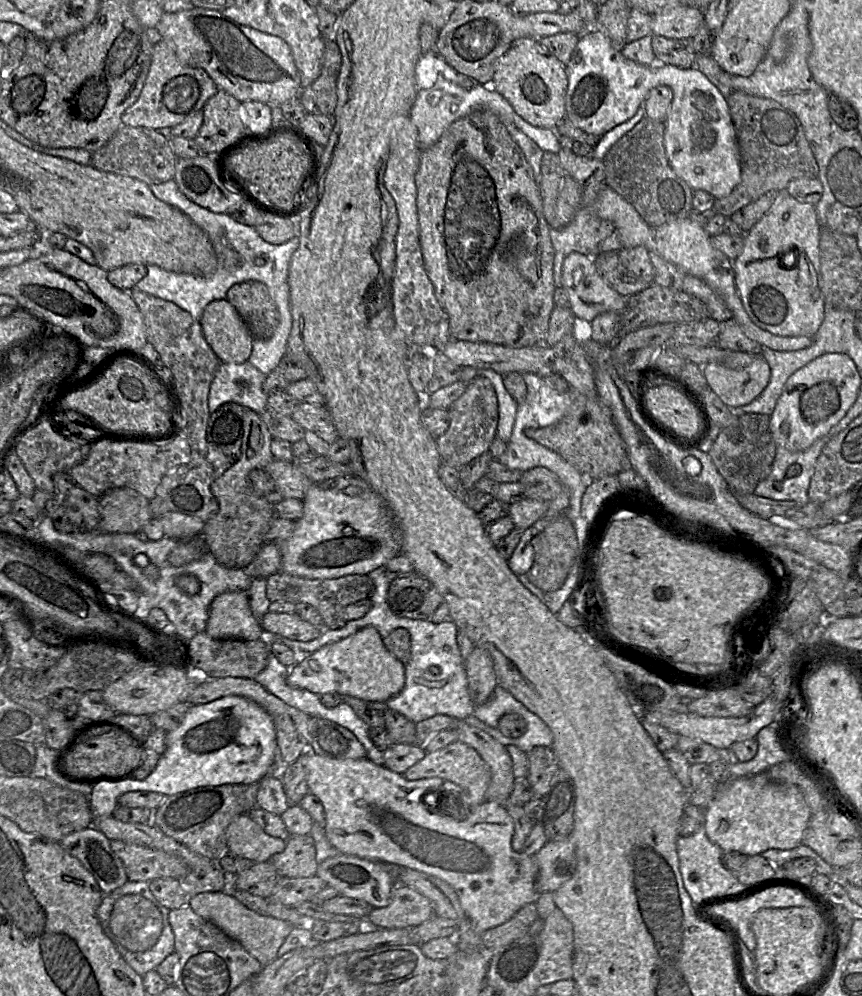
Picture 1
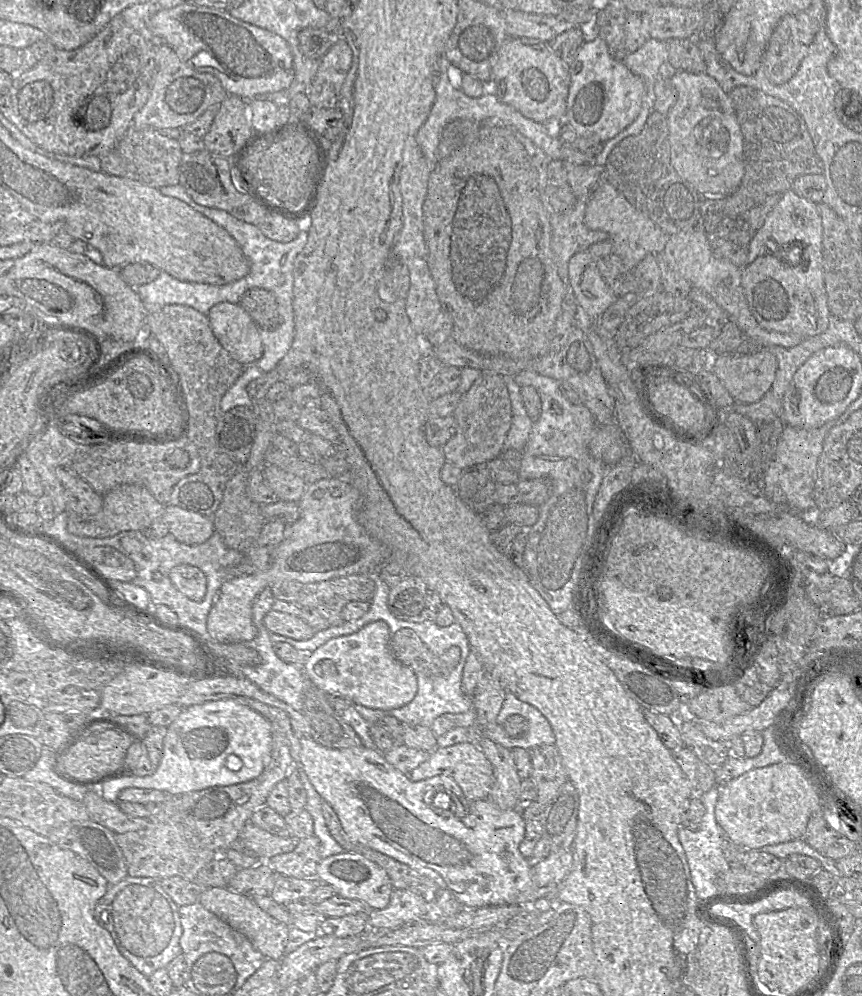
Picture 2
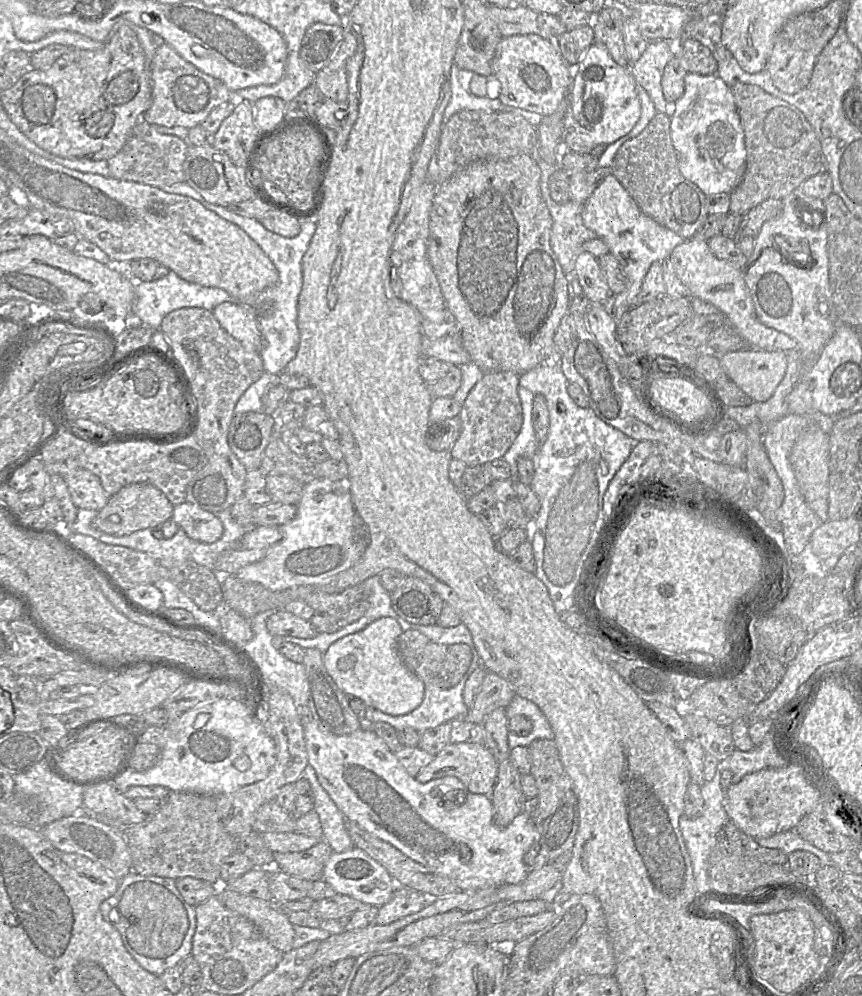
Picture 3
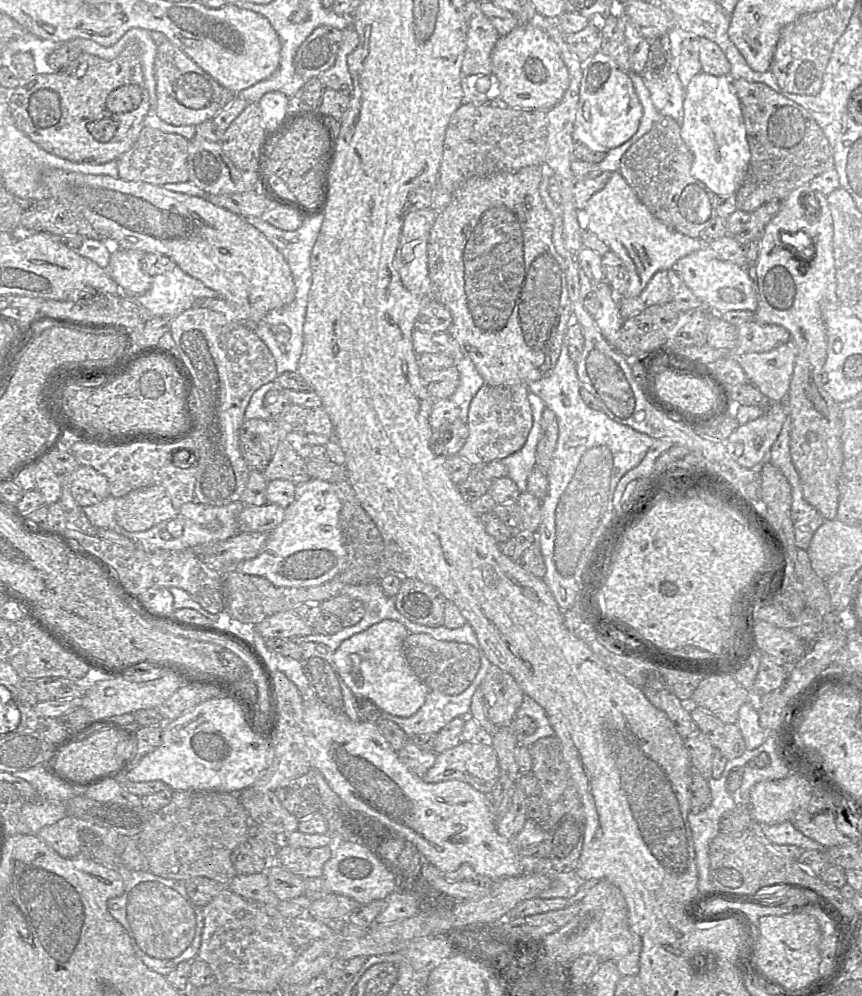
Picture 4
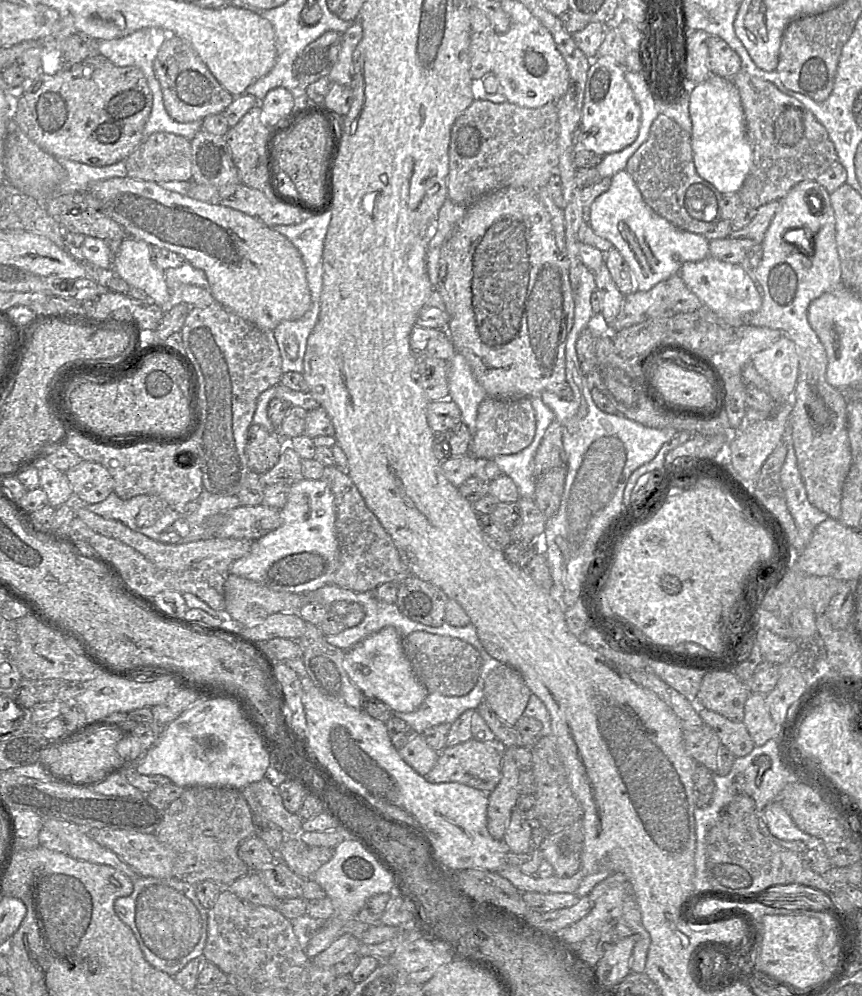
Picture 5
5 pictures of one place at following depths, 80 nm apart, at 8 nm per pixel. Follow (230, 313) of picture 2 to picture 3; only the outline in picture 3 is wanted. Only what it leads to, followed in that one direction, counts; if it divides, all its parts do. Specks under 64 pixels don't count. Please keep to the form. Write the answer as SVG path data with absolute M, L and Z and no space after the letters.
M223 302L212 312L221 327L237 339L247 351L261 352L263 337L253 308L239 302Z

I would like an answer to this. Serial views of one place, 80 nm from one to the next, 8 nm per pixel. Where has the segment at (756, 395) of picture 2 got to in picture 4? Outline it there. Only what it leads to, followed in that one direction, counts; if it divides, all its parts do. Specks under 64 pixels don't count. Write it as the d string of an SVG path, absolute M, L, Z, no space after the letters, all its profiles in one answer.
M791 337L790 342L780 345L768 352L745 353L736 357L736 359L748 377L749 383L757 387L759 391L765 395L771 403L786 401L786 396L788 394L795 362L795 348L791 343Z

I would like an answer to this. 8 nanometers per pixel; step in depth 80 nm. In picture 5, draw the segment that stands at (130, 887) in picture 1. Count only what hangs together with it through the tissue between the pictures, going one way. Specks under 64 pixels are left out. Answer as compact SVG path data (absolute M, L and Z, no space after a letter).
M139 876L133 892L116 899L114 909L133 931L146 961L174 976L188 962L203 955L208 935L208 909L202 906L195 885L176 878Z

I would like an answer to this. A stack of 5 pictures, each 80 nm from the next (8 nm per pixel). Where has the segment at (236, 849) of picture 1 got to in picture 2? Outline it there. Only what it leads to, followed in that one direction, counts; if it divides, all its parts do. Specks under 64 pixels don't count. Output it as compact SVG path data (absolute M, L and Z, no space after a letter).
M248 822L237 840L241 840L263 861L275 855L293 851L300 839L296 839L293 836L280 837L273 835L252 822Z

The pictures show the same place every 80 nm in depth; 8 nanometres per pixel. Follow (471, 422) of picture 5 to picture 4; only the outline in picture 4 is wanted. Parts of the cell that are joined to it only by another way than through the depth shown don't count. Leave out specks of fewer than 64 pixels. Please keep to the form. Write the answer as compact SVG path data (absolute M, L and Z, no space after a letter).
M467 357L454 360L459 371L460 381L450 399L459 407L459 419L466 424L470 402L484 385L484 380L477 372L473 362Z

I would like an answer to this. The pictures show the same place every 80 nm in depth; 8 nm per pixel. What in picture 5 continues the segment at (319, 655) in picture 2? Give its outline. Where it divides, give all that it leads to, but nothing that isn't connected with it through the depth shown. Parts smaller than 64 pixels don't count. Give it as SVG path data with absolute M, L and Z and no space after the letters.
M387 626L346 651L343 667L365 697L376 698L393 712L411 713L419 708L429 691L417 679L402 645L403 637Z

